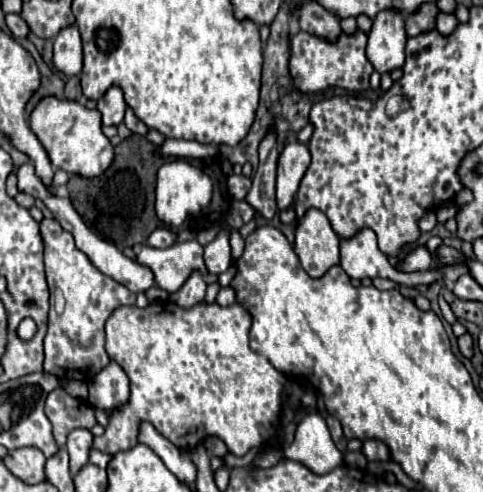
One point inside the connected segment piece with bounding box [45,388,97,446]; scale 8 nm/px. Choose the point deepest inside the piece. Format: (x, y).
(65, 413)

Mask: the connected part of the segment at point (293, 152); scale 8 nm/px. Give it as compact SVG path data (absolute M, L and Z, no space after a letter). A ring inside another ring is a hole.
M289 140L277 158L277 206L285 210L293 204L295 192L303 178L303 172L311 164L309 146L297 140Z

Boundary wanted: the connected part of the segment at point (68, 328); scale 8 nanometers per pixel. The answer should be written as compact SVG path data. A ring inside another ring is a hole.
M45 218L41 222L41 234L45 240L45 276L51 294L43 344L43 372L53 374L59 380L91 382L95 374L111 362L105 352L105 322L115 308L135 304L135 294L99 272L57 220Z

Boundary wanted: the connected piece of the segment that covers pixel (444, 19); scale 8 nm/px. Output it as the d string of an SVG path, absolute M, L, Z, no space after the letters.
M441 12L441 14L437 16L437 32L439 32L441 36L449 36L457 26L459 26L459 20L457 20L453 14Z

